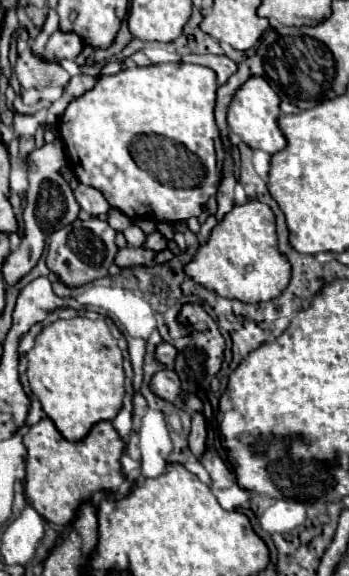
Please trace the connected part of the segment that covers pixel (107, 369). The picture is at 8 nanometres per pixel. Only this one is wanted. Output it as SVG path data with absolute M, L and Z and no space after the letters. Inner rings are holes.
M73 317L73 319L59 319L55 323L51 323L49 327L43 329L43 333L35 339L35 347L27 353L27 377L29 377L29 385L31 385L31 391L33 395L39 399L43 411L49 415L49 419L55 423L55 427L59 429L59 433L67 439L67 441L81 441L95 423L99 421L113 421L115 415L119 413L121 405L123 405L123 395L125 395L125 373L123 373L123 355L121 355L121 349L117 347L117 339L111 335L107 323L103 319L89 319L89 317Z

